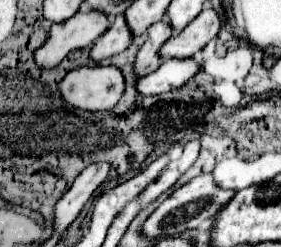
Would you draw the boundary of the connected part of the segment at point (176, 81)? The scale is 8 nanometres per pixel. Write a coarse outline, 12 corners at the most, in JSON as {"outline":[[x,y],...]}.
{"outline":[[192,59],[168,61],[140,77],[142,95],[162,95],[182,87],[196,73]]}

